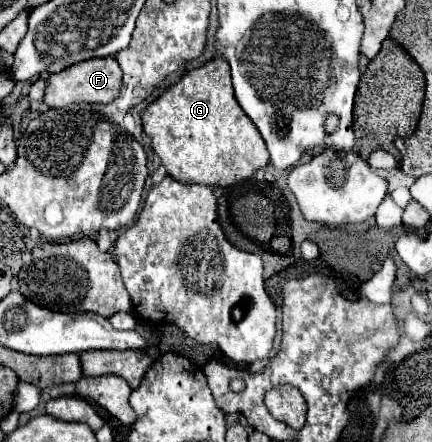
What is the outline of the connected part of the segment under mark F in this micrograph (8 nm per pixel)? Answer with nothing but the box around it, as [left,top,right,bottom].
[44,57,122,109]

